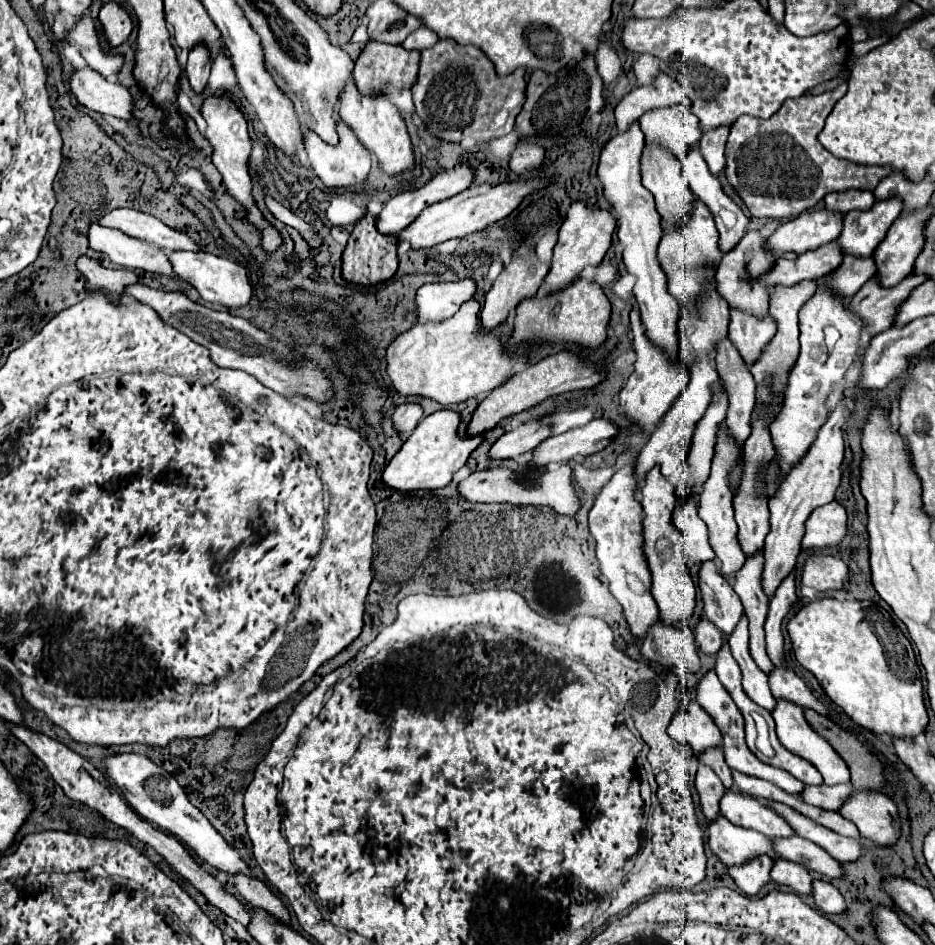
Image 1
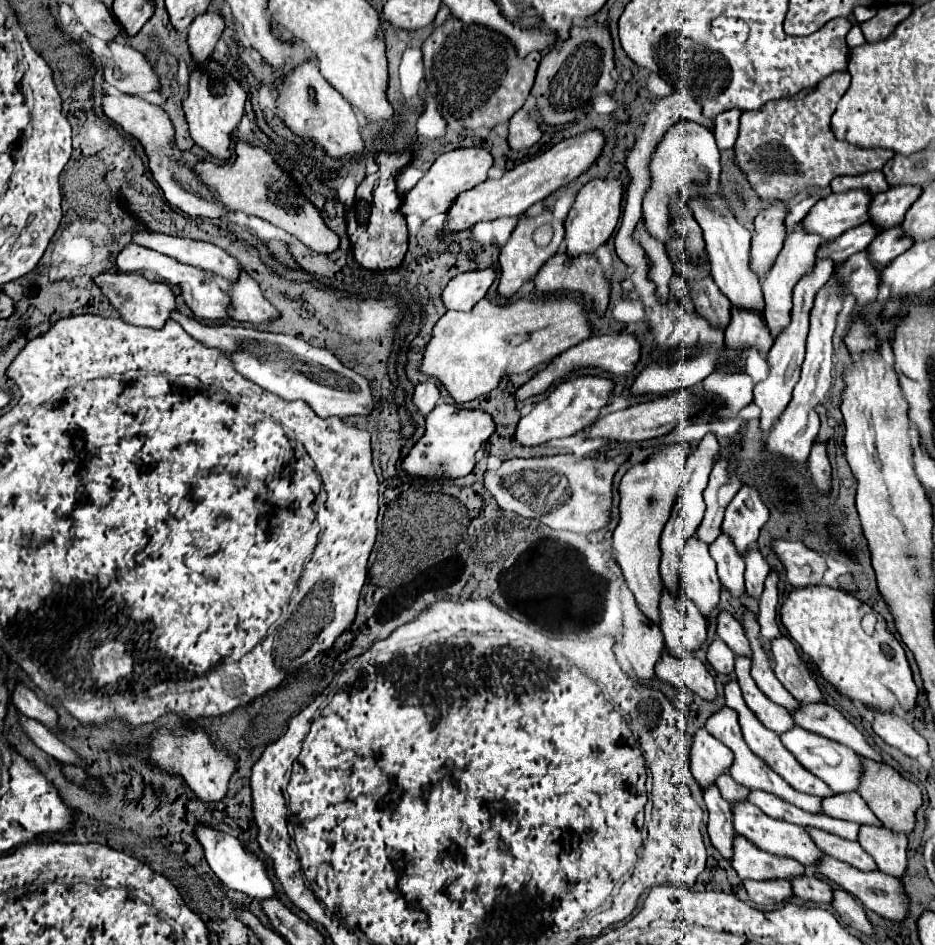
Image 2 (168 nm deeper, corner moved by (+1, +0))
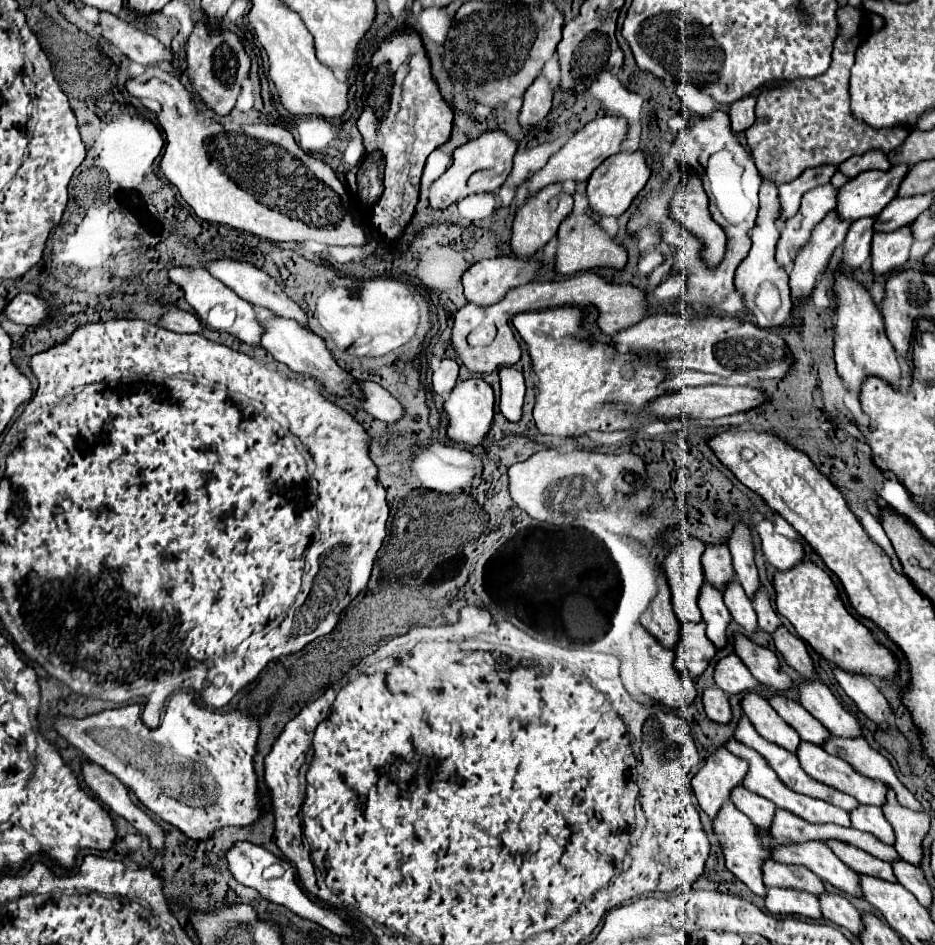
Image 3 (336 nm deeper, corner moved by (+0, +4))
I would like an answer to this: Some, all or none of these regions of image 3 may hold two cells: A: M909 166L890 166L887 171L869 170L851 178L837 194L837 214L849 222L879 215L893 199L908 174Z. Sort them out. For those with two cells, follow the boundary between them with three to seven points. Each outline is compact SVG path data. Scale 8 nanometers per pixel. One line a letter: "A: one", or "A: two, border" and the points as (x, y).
A: one

